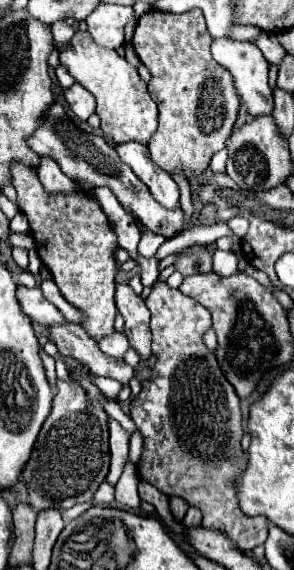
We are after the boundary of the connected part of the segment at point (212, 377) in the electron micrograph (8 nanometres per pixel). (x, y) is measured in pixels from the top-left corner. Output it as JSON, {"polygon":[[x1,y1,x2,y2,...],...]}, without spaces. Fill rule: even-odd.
{"polygon":[[155,281,153,291,145,299,151,311,151,333,153,333,153,353,157,355,157,363,153,367,153,375,137,397,131,403,131,419,135,421,137,429,145,439,143,457,139,461,139,475,141,479,155,485,165,495,179,495,187,499,189,505,197,505,203,513,203,527,227,533,241,551,249,553,257,545,265,543,269,521,267,517,247,517,239,509,237,499,237,481,247,467,247,453,241,449,241,405,235,389,223,377,215,355,203,345,201,337,211,327,211,315,203,305,193,301,191,297,171,289,165,281]]}

